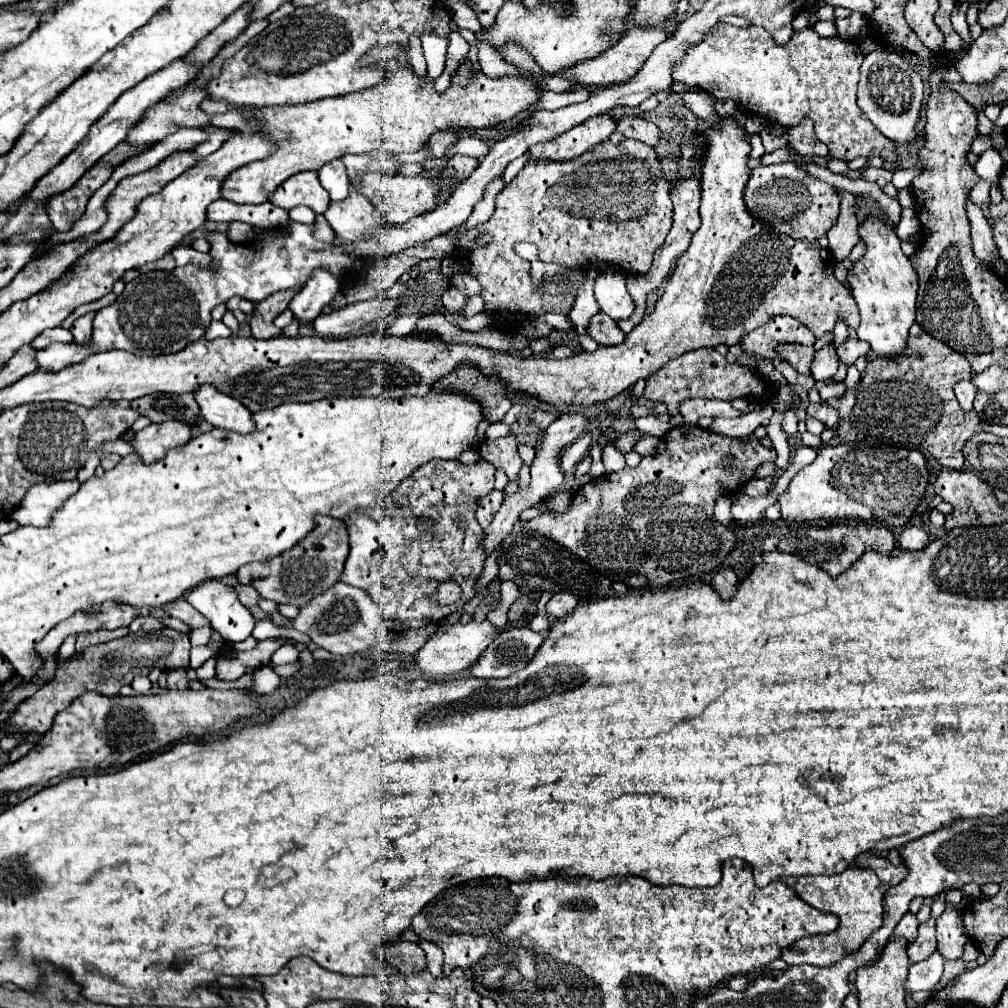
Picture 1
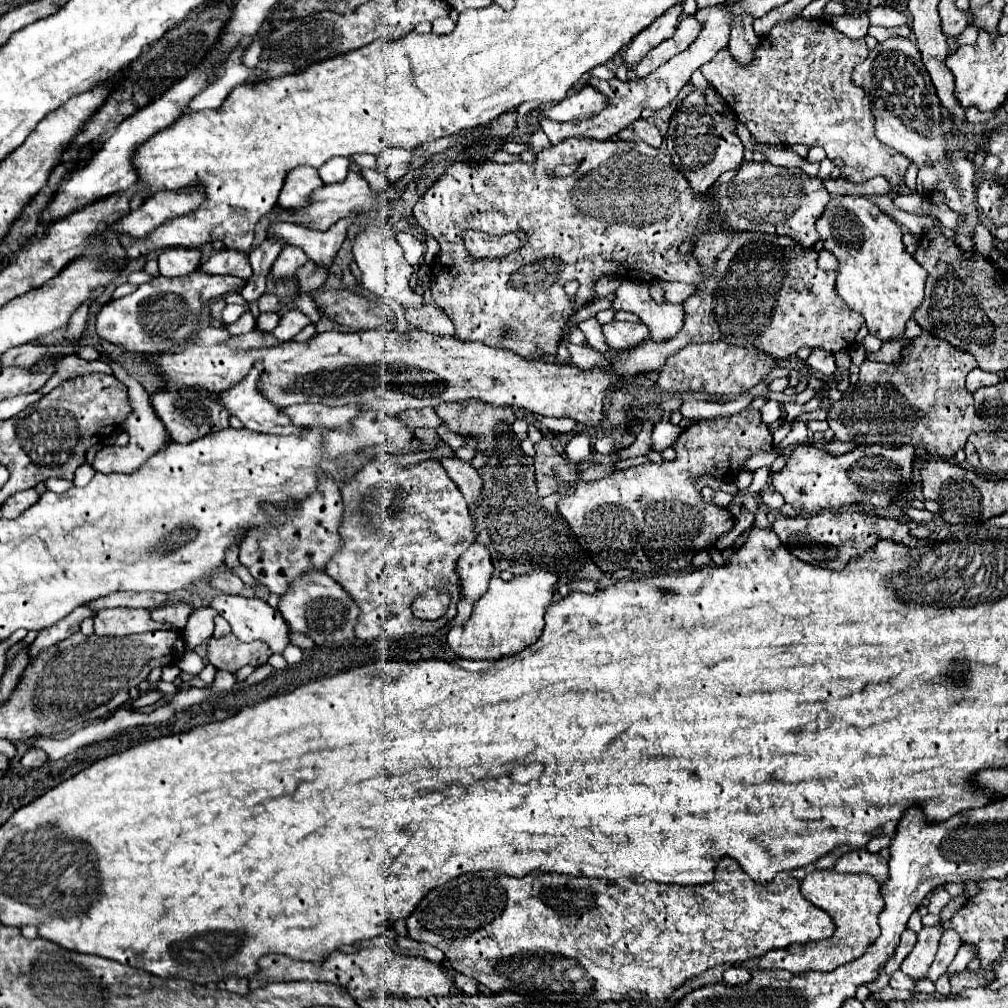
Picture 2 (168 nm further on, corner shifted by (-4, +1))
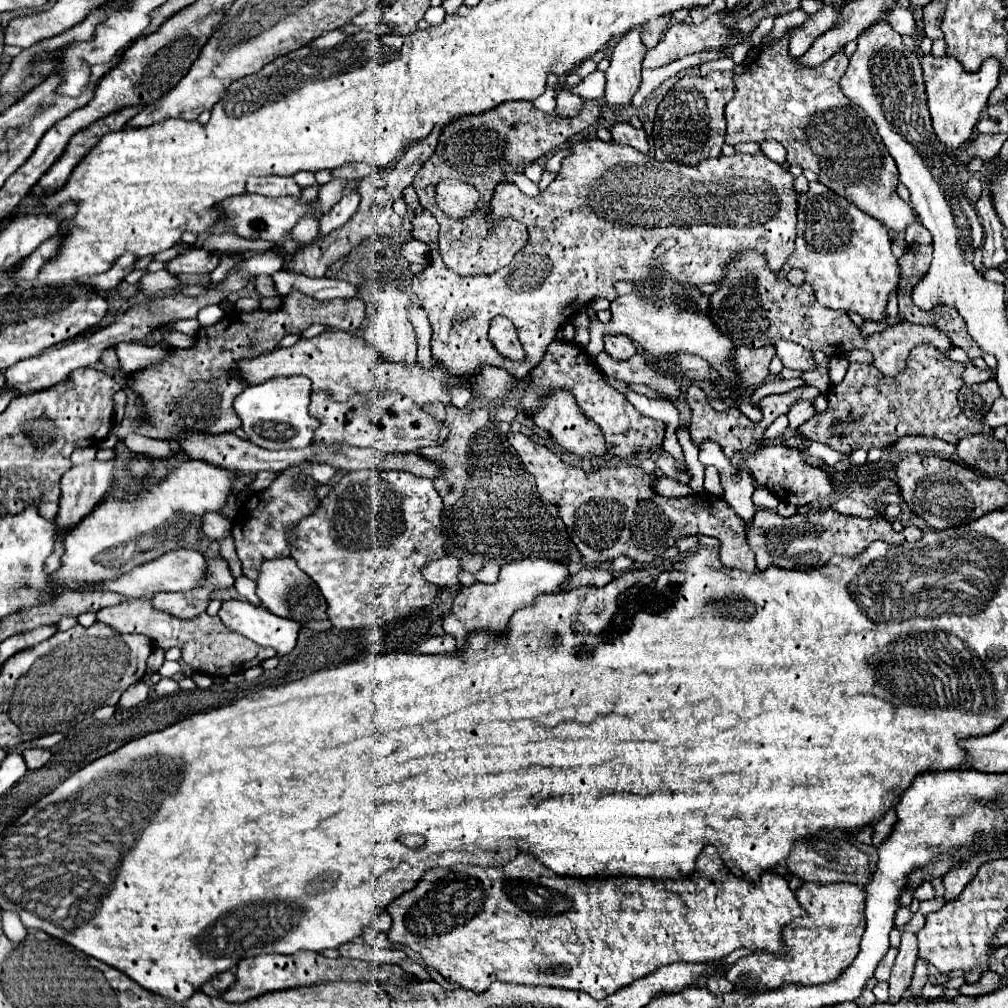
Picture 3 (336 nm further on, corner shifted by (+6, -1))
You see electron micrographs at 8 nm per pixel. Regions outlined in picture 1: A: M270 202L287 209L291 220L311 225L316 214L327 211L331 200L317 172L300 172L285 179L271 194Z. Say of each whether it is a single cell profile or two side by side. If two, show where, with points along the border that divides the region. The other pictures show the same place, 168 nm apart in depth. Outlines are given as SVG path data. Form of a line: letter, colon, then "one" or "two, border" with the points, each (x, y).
A: two, border (288, 210), (293, 206), (302, 204), (315, 214)

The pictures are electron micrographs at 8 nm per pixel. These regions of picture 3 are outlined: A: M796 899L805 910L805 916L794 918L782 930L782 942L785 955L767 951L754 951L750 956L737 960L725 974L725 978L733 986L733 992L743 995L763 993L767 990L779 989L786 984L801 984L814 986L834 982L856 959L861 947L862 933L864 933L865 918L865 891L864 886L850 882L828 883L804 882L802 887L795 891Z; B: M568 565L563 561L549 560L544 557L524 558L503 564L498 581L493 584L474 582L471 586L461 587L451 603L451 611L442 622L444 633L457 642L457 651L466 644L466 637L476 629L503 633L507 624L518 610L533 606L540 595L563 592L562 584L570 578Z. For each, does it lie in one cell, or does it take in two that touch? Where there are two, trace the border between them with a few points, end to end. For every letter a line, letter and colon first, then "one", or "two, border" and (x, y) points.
A: one
B: one

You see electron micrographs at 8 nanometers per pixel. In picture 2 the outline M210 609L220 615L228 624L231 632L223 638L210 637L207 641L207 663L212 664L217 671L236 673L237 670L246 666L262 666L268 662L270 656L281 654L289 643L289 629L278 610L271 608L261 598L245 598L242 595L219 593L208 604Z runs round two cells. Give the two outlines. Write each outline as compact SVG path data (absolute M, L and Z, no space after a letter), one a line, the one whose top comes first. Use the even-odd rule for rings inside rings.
M219 593L214 596L208 604L210 609L220 615L228 624L230 624L231 632L242 640L242 642L250 643L254 640L266 641L266 645L274 654L281 654L289 643L289 629L278 610L271 608L267 602L263 602L261 598L252 597L245 598L242 595L231 595Z
M234 633L223 638L210 637L207 641L207 663L212 664L217 671L236 673L246 666L262 666L273 655L266 641L254 640L250 643L242 642Z

